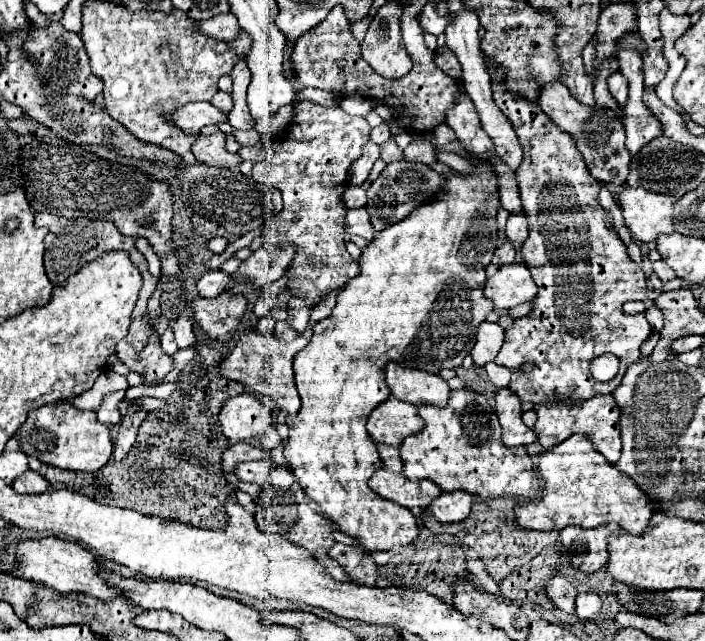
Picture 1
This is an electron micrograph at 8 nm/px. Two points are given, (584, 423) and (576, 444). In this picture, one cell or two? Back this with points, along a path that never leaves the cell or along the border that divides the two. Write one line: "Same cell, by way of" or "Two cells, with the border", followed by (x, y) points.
Two cells, with the border (544, 450), (552, 449), (571, 435), (581, 434), (589, 439), (593, 447), (601, 455), (604, 455), (609, 463), (615, 465)

